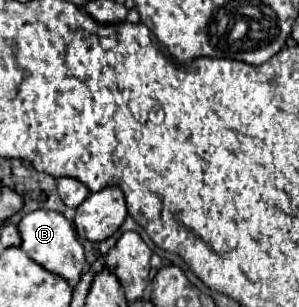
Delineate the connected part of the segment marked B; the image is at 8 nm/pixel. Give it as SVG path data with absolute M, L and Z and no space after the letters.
M36 209L32 213L26 213L18 223L18 231L20 231L20 239L22 239L20 247L26 251L26 255L30 259L34 259L44 269L64 277L72 287L76 287L76 283L82 275L82 267L86 263L84 247L78 241L72 223L62 213L48 211L48 209Z

